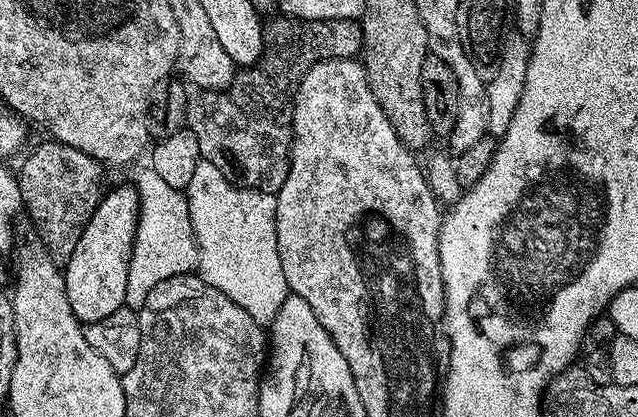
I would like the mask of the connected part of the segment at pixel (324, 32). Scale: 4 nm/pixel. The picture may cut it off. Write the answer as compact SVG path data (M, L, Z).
M278 16L263 31L263 57L250 67L251 82L236 77L225 92L196 89L187 96L186 129L197 136L202 161L217 164L236 186L279 193L291 167L291 143L295 136L295 94L313 64L330 58L355 58L363 49L363 27L350 18L305 22Z

